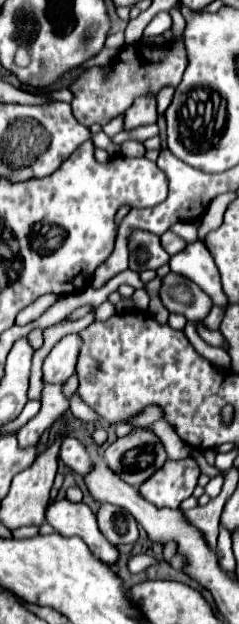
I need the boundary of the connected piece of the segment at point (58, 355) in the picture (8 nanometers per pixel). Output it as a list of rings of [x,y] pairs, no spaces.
[[[77,334],[63,336],[43,362],[43,382],[63,386],[75,374],[81,340]]]

